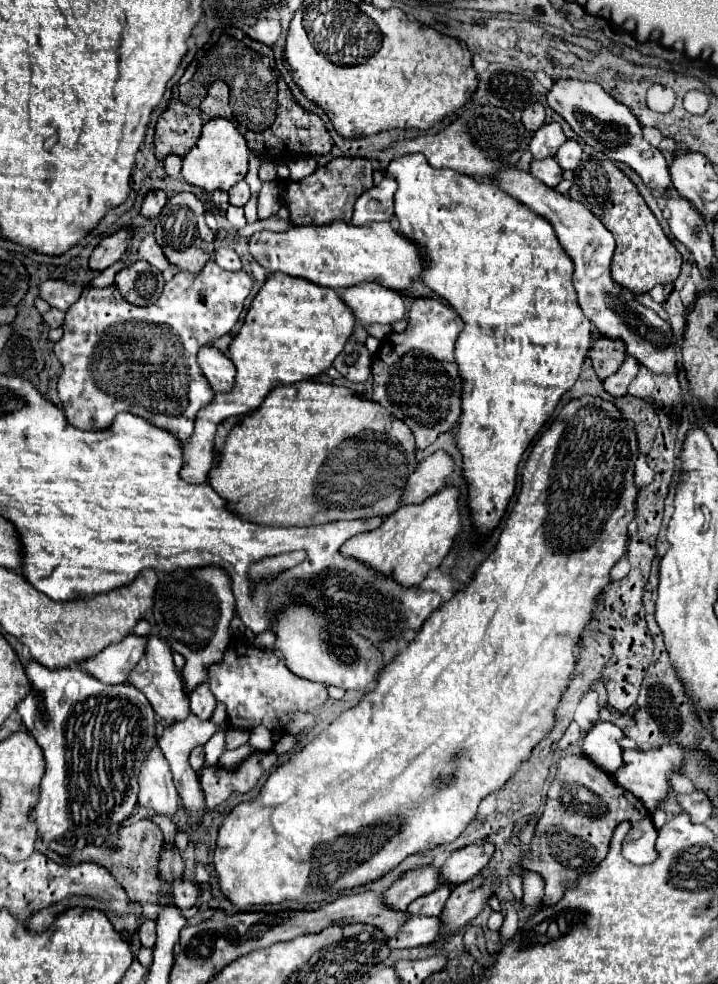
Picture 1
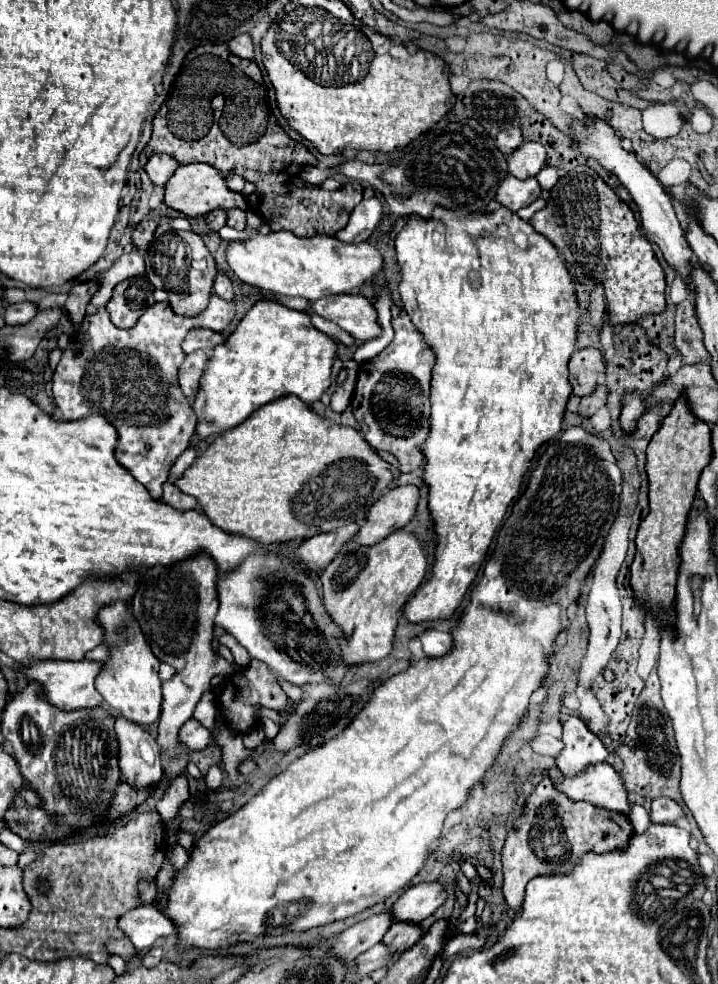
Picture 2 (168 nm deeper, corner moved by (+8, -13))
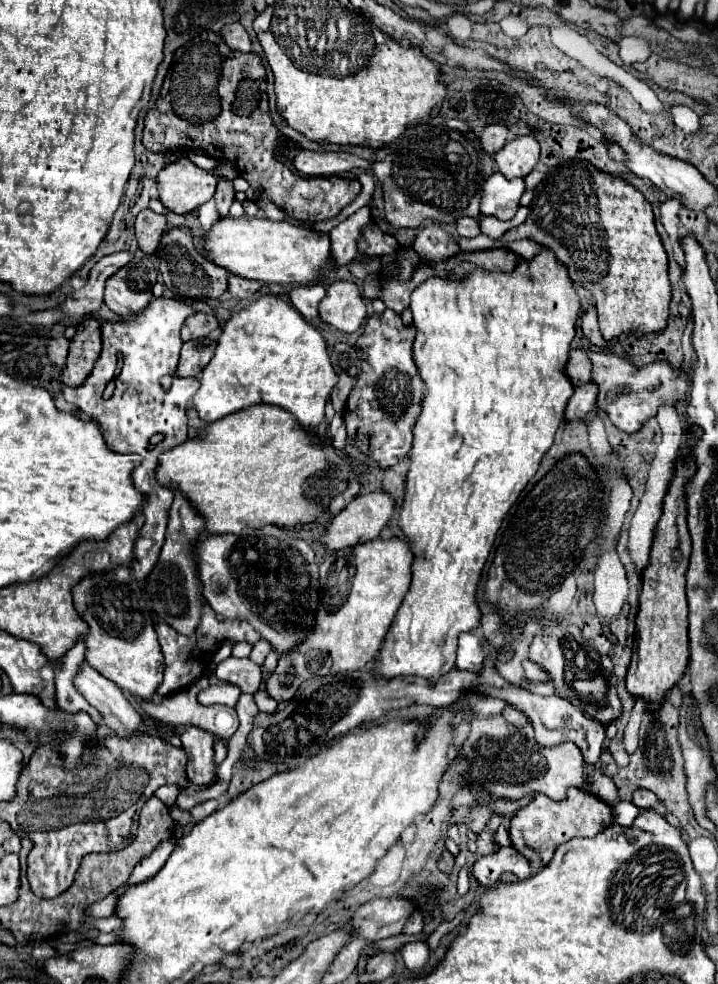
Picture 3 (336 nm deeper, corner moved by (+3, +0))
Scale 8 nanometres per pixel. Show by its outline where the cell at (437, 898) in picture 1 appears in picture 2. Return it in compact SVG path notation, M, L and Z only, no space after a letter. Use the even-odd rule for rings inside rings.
M394 922L384 936L384 944L390 944L394 952L404 952L412 948L422 936L422 928L416 922Z

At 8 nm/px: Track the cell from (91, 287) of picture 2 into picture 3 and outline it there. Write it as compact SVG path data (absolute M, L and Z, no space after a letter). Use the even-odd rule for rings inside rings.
M87 319L77 327L71 339L69 357L61 375L61 381L69 387L79 387L91 375L91 369L101 353L101 331L95 319Z

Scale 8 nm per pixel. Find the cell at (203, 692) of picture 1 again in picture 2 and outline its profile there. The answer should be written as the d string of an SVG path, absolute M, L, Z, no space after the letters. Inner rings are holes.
M190 718L190 720L182 726L178 738L180 738L182 744L186 744L190 750L202 750L202 748L206 748L206 744L210 744L210 742L208 742L210 730L206 730L198 720Z

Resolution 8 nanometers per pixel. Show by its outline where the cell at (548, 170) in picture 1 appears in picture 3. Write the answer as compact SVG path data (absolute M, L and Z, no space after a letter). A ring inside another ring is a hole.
M493 173L485 179L481 191L481 215L497 217L499 221L509 221L519 209L519 197L525 191L523 179L503 179L503 175Z

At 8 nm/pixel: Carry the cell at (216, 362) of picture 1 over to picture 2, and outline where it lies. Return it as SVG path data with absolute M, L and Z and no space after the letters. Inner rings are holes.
M196 350L192 354L186 356L186 360L182 362L180 370L178 370L178 380L180 386L184 390L184 394L194 400L198 390L200 390L200 378L204 376L204 368L208 362L208 354L204 350Z

